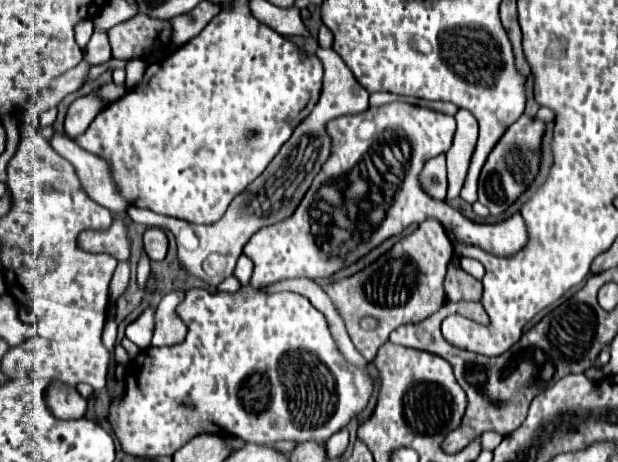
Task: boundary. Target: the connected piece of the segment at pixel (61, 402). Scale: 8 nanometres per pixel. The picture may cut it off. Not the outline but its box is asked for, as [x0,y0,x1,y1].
[46,385,88,419]

